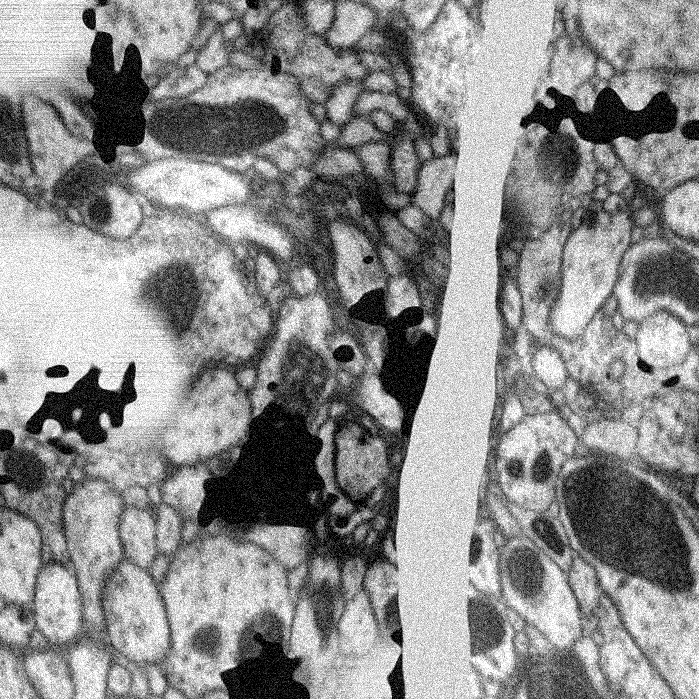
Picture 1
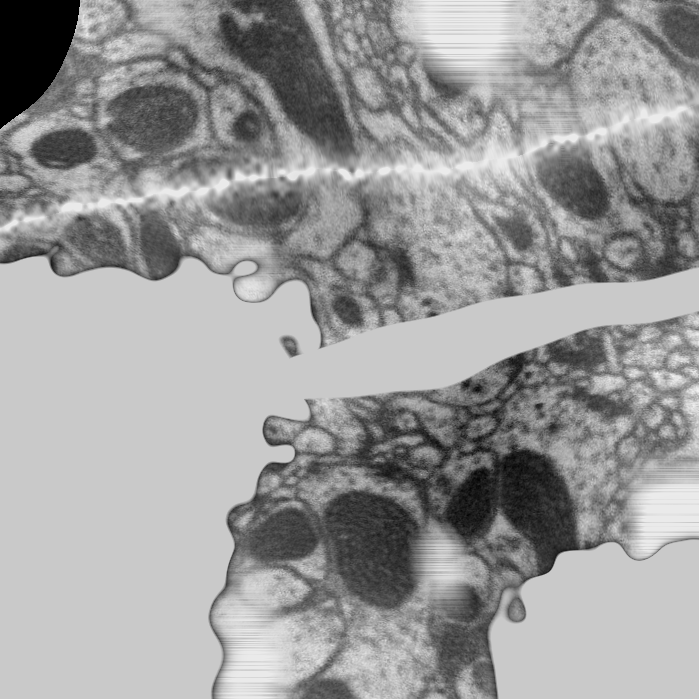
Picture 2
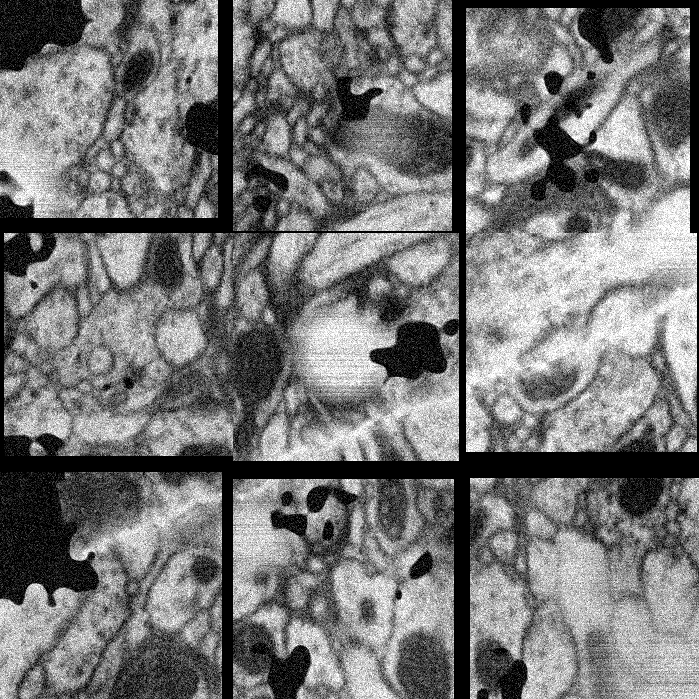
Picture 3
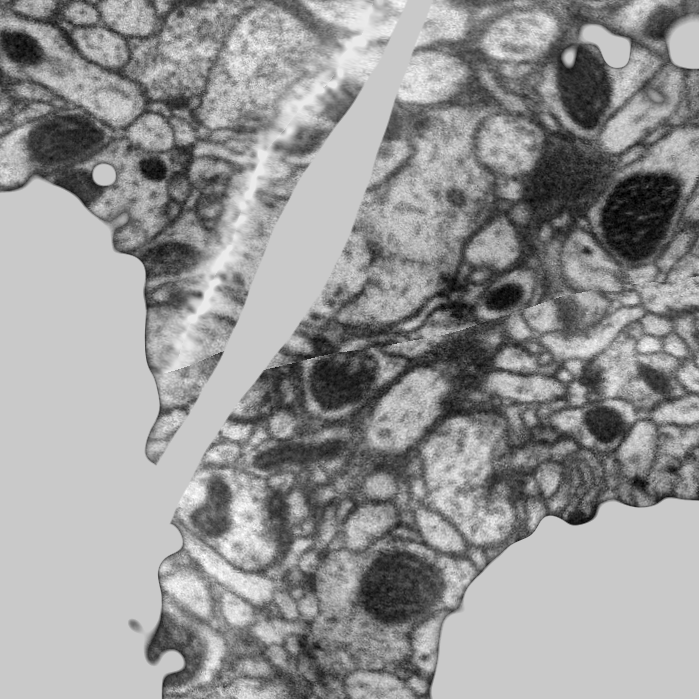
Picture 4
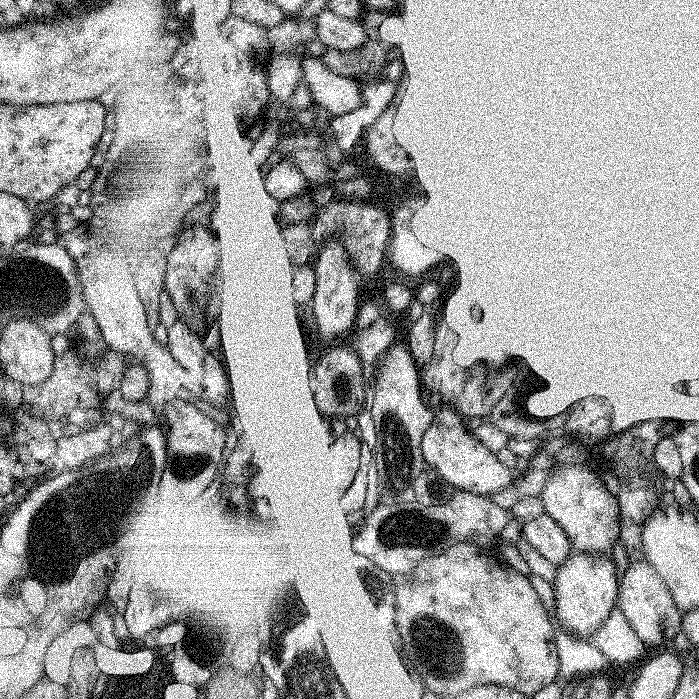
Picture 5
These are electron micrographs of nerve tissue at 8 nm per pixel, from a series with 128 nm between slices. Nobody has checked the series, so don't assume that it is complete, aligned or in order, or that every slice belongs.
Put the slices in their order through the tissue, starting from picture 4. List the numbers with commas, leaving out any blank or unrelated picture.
4, 3, 1, 5, 2

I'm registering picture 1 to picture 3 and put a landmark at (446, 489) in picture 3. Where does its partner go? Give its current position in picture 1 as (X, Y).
(209, 455)

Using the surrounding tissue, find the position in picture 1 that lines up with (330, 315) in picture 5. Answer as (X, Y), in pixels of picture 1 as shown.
(377, 335)

